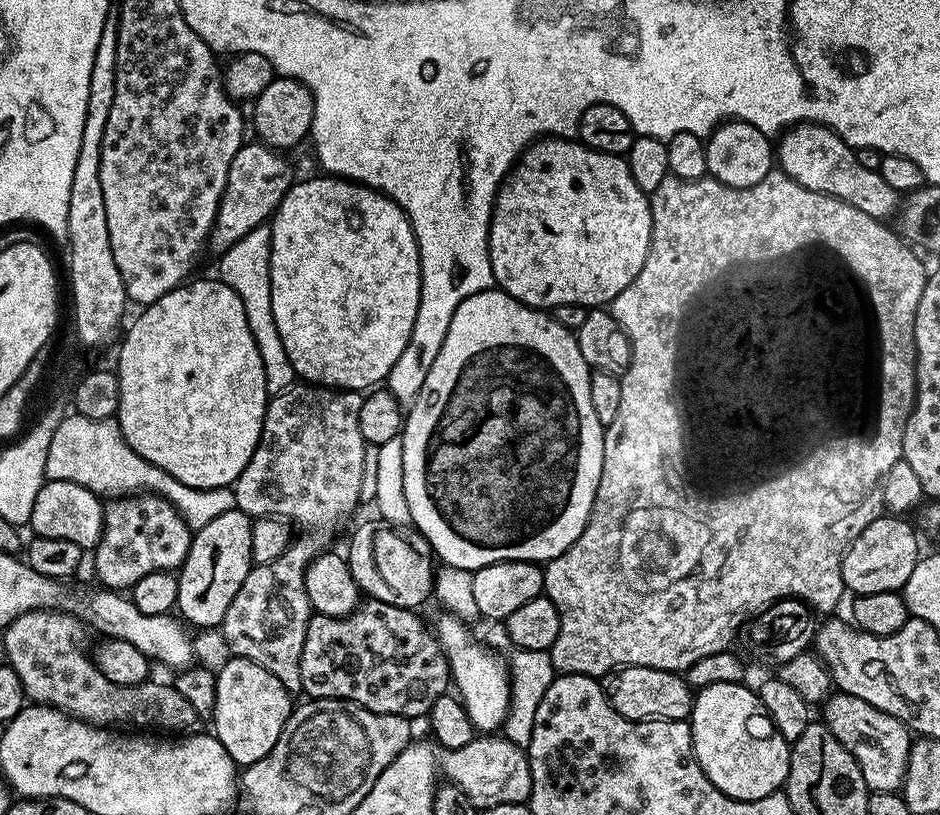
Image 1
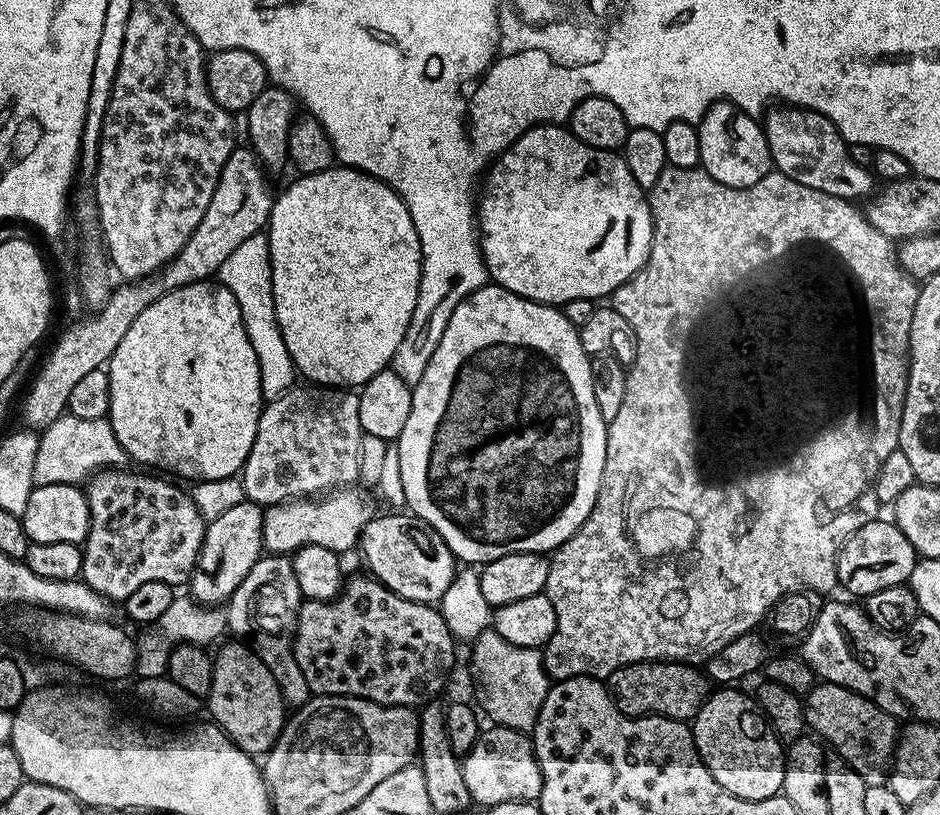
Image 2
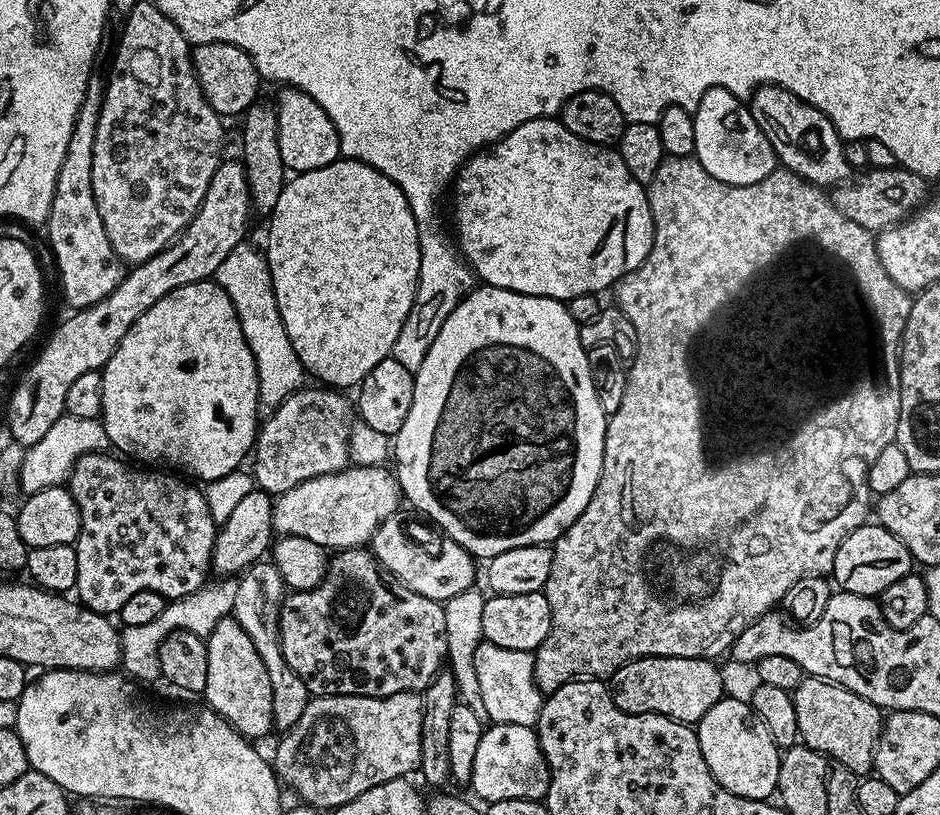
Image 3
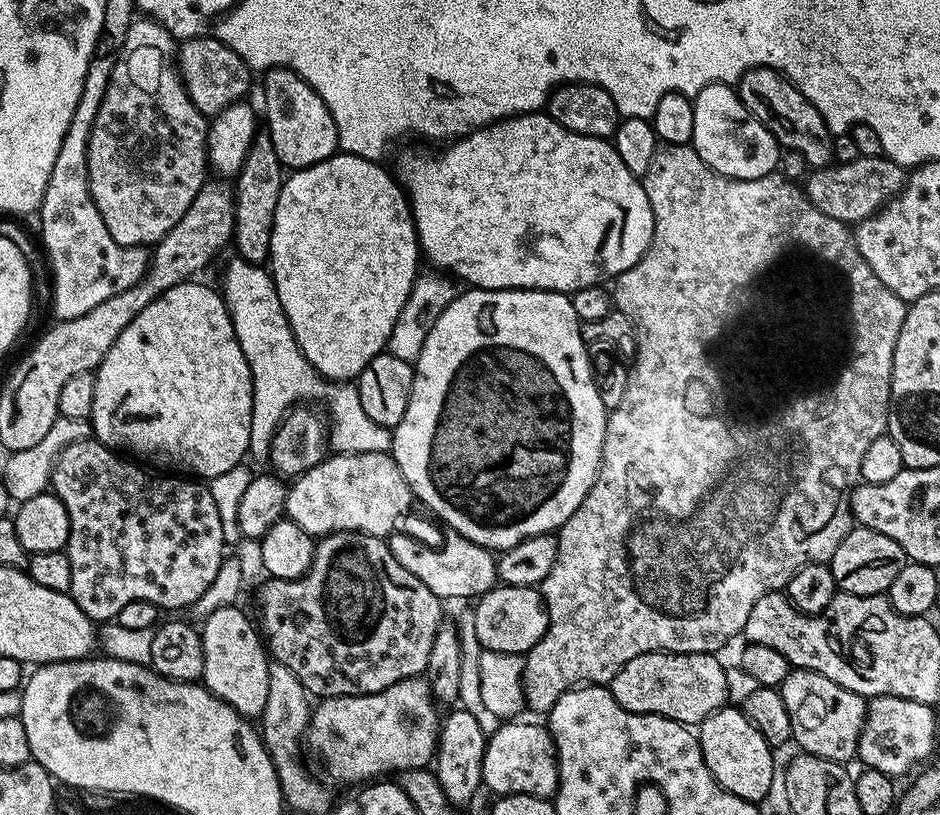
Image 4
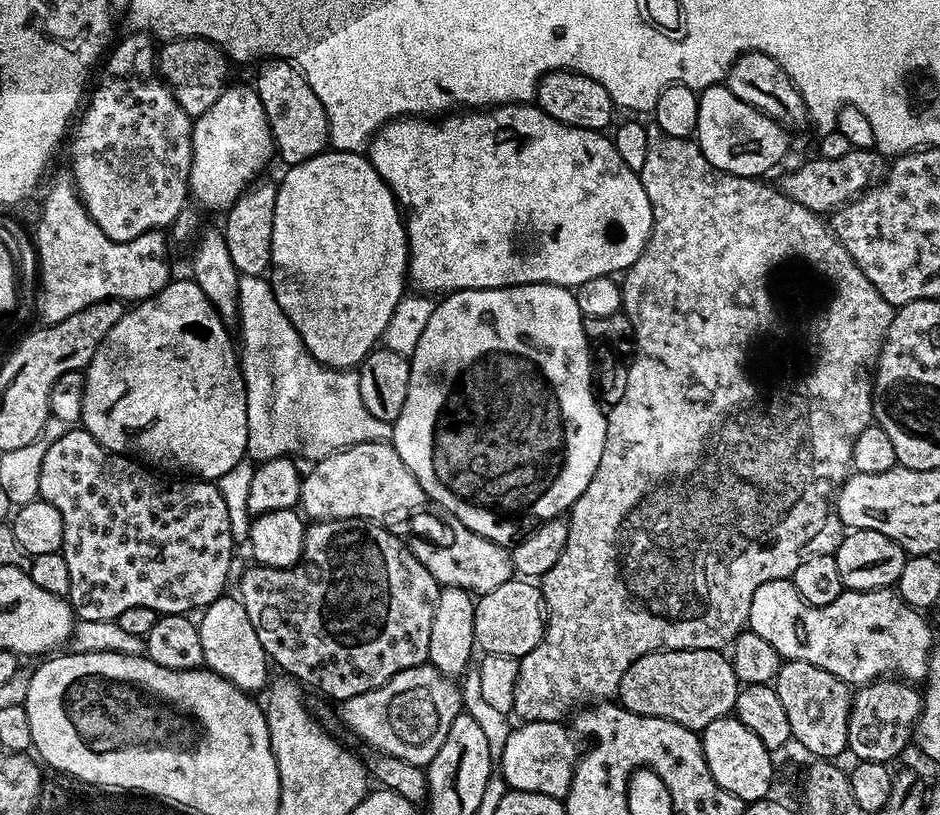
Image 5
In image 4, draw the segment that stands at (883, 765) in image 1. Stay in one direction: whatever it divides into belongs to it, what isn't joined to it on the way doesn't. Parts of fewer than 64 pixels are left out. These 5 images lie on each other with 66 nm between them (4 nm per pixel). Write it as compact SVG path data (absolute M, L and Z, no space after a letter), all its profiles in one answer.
M792 668L779 686L782 702L786 702L786 714L790 714L792 723L792 740L801 753L848 762L857 755L856 747L862 734L865 697L856 692L838 686L838 682L830 682L822 674L805 668Z

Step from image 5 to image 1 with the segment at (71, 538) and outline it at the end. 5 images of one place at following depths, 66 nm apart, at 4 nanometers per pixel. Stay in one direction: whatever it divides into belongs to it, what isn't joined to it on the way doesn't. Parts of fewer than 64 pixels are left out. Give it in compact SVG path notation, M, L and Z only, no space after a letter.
M129 494L112 498L104 504L104 529L96 543L96 576L105 589L130 590L138 578L151 572L176 572L183 564L192 545L194 532L169 500L155 494Z

